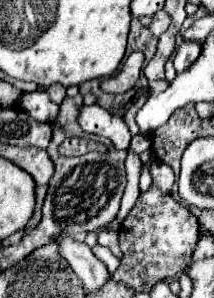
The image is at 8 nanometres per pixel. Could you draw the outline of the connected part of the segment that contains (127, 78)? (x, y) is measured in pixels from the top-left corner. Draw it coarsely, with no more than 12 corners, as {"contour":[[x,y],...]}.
{"contour":[[129,54],[119,72],[101,82],[101,90],[121,94],[133,88],[144,54]]}

